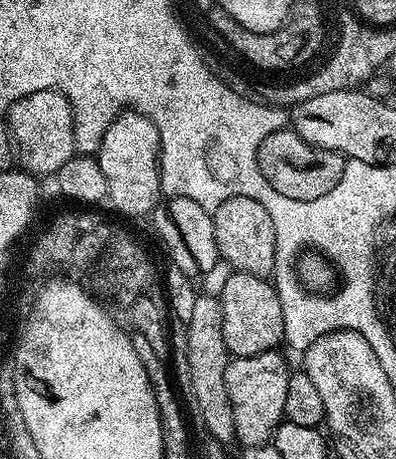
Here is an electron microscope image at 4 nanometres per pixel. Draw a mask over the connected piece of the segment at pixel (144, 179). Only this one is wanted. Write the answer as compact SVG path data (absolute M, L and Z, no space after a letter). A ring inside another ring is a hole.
M124 110L99 137L98 144L98 161L108 187L107 203L112 203L124 216L147 217L162 199L158 126L141 112Z

